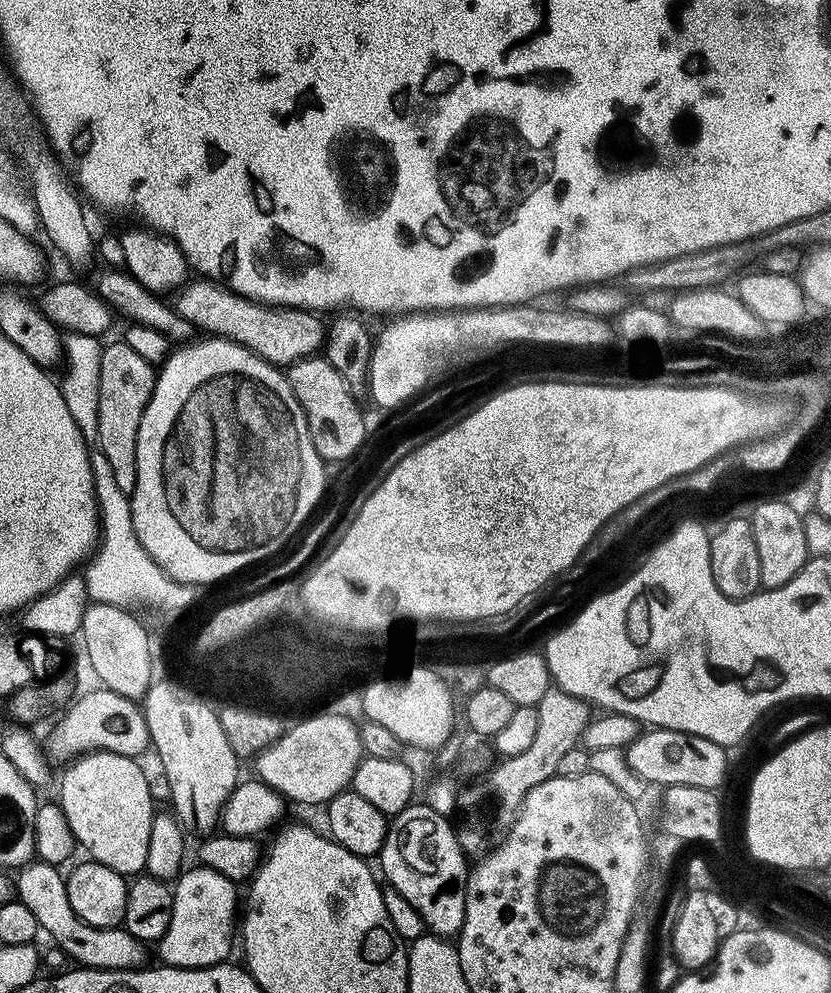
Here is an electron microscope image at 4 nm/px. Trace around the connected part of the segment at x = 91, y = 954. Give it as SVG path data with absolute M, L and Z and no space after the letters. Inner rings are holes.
M39 858L19 869L14 876L15 895L38 918L41 929L53 940L55 947L63 952L69 961L77 960L77 965L99 968L106 972L139 970L145 967L148 956L145 941L132 937L123 926L95 928L82 922L74 914L64 893L65 873L57 865L47 864Z

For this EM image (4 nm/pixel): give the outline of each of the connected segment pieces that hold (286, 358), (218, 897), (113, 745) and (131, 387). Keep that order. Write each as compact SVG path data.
M196 278L194 282L192 280L185 283L177 291L175 298L176 312L190 321L195 329L202 329L206 331L203 333L210 336L232 340L279 368L287 368L295 361L313 356L325 345L327 331L319 315L301 308L259 304L217 281Z
M197 866L198 868L189 867L187 870L181 871L178 879L174 884L174 898L173 898L173 912L172 917L170 918L169 928L166 930L165 934L158 941L158 947L160 947L160 956L165 965L174 967L174 968L213 968L215 964L223 964L229 959L228 956L232 952L232 931L237 931L238 928L238 908L236 912L236 890L238 890L237 885L232 882L228 877L224 877L212 868L207 868L205 866Z
M103 686L97 687L97 689L97 692L86 693L85 696L53 726L52 733L48 736L48 744L46 740L46 752L53 761L64 760L63 762L68 762L73 758L79 757L81 754L90 752L113 752L114 754L140 758L143 757L142 754L147 748L149 751L152 739L148 733L148 724L144 720L141 705L137 703L137 701L127 700L122 694L111 692L110 689Z
M116 338L113 344L103 345L102 370L98 378L98 446L110 461L114 482L118 482L118 487L129 494L135 490L138 478L138 426L154 394L157 375L157 369L153 364L146 362L146 358L141 358L129 344L124 343L123 339Z

